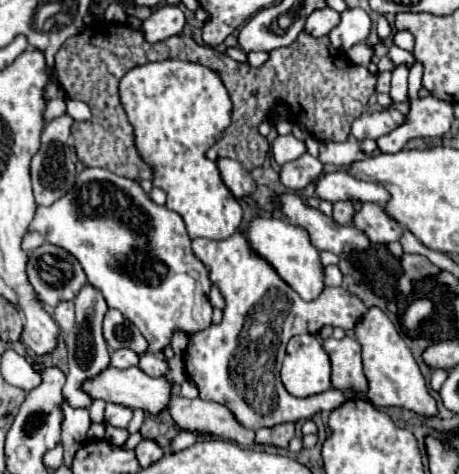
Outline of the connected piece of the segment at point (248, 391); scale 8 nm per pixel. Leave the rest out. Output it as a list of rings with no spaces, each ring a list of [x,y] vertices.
[[[234,232],[230,238],[224,240],[208,240],[208,238],[194,238],[192,240],[192,252],[196,258],[206,266],[210,282],[218,286],[220,294],[224,296],[224,316],[222,322],[216,326],[208,326],[206,330],[200,330],[190,336],[184,362],[186,362],[186,372],[190,374],[188,378],[198,386],[200,398],[202,400],[212,400],[218,404],[224,404],[242,426],[250,430],[258,428],[270,428],[278,426],[282,422],[298,422],[298,420],[308,420],[316,412],[322,410],[334,410],[338,408],[346,396],[340,390],[326,390],[322,394],[314,394],[308,398],[296,398],[286,392],[286,388],[280,382],[280,364],[284,360],[286,344],[292,336],[296,334],[312,334],[318,336],[322,326],[334,326],[334,328],[344,328],[344,330],[354,330],[358,322],[362,322],[362,316],[366,314],[366,306],[352,294],[348,294],[342,286],[338,288],[324,288],[322,294],[312,300],[304,302],[294,290],[284,284],[274,268],[256,256],[250,250],[250,244],[242,232]]]

